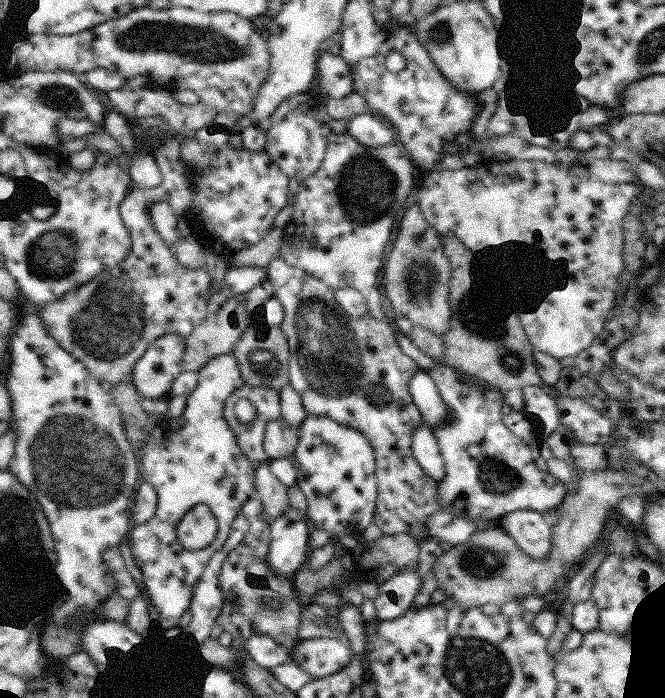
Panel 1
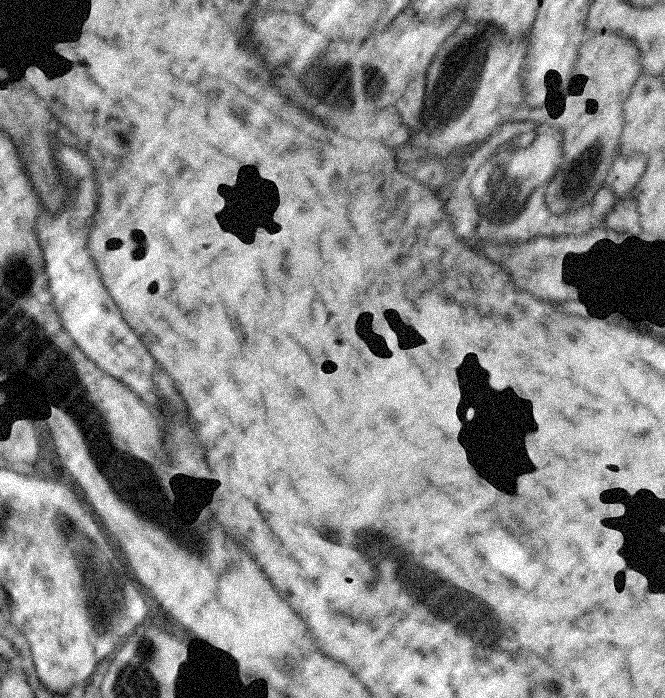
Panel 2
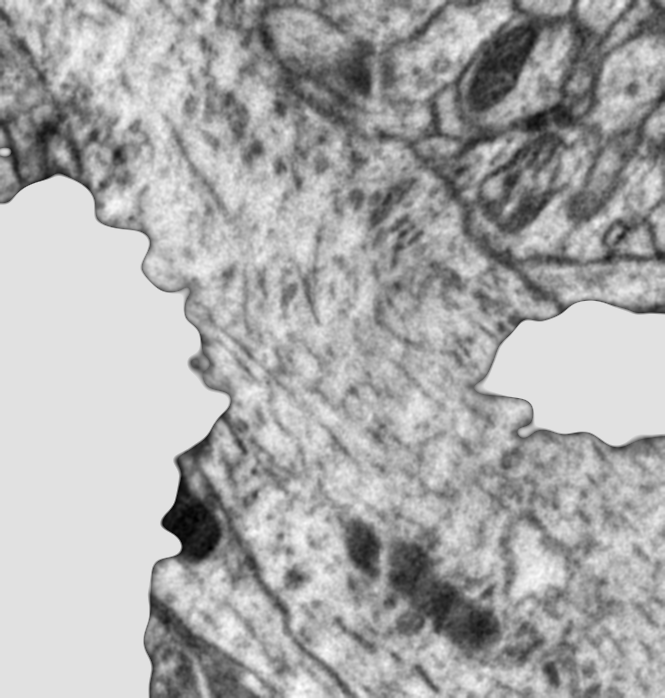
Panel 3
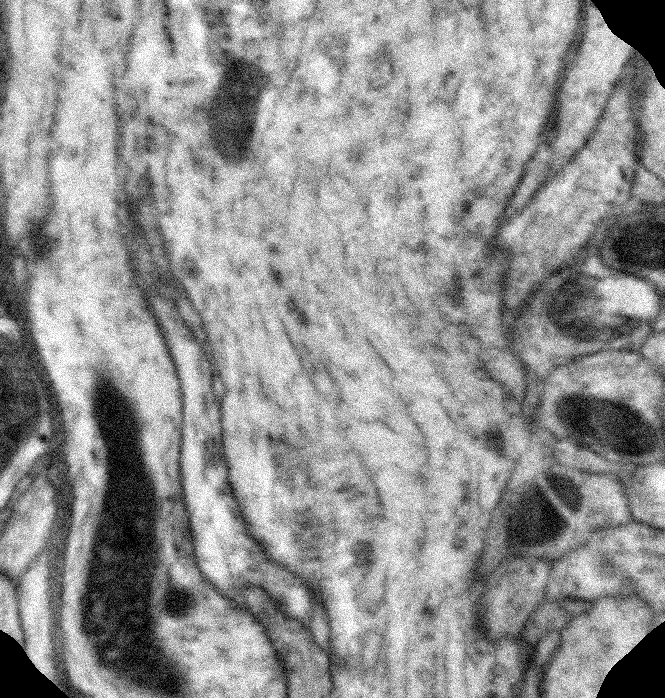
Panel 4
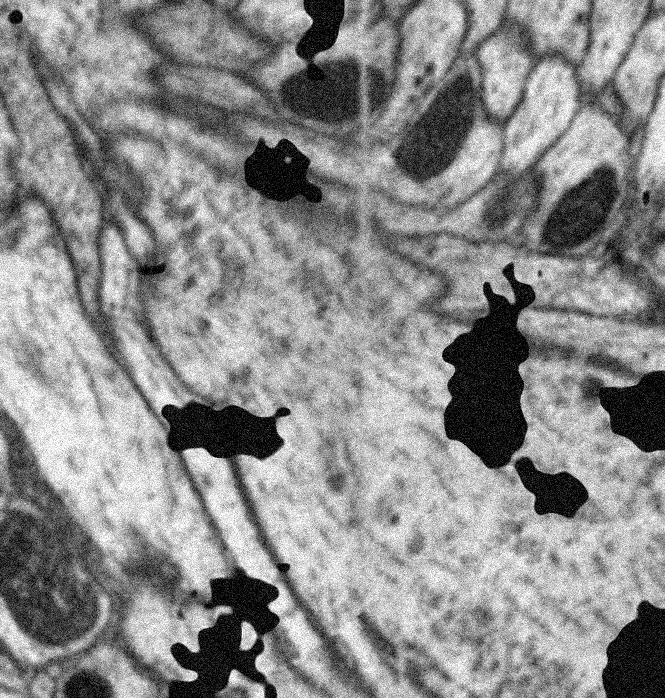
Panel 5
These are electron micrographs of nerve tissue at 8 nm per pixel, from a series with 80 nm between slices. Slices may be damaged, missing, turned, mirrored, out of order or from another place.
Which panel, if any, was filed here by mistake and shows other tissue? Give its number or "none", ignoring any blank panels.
1

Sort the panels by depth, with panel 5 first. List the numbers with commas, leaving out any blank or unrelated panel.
5, 4, 2, 3

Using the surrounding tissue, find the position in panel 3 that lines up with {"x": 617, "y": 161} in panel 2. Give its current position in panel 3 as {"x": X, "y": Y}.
{"x": 635, "y": 183}

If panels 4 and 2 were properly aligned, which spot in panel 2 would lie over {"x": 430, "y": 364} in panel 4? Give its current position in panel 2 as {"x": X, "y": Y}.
{"x": 357, "y": 263}

